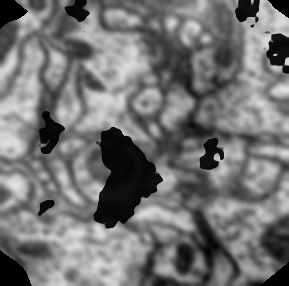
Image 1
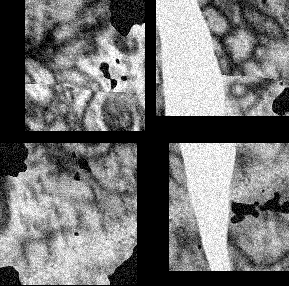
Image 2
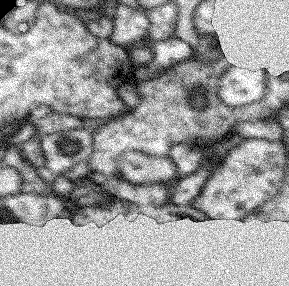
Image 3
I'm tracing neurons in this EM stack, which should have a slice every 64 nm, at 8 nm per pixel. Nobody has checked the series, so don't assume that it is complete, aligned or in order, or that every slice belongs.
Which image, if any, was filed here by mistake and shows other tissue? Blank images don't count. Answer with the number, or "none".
none

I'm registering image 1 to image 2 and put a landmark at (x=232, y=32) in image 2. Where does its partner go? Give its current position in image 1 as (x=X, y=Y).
(x=139, y=15)

